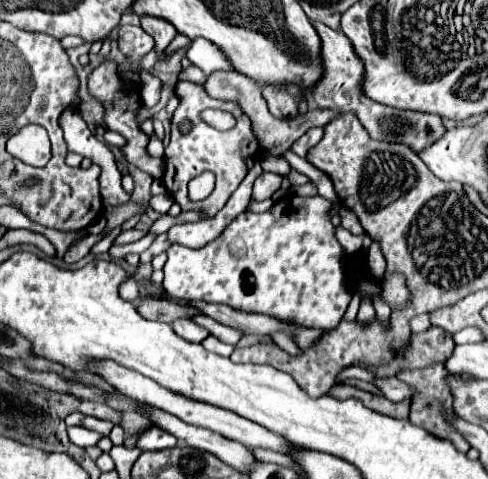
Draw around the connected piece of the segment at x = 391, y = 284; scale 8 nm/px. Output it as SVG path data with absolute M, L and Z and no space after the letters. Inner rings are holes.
M393 275L389 281L381 281L381 297L389 307L403 307L409 301L409 291L405 287L403 275Z

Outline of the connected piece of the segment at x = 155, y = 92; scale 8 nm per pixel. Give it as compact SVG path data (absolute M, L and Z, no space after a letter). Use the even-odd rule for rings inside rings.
M142 71L140 79L140 96L143 105L147 108L152 108L160 99L161 82L152 71Z

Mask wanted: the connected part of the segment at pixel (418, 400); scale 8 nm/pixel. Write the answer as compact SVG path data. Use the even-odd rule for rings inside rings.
M433 363L431 367L423 367L423 369L403 369L399 371L399 379L405 381L407 385L413 387L415 395L413 395L413 403L411 403L411 423L427 429L429 433L441 437L441 439L449 439L453 441L453 445L467 453L471 449L471 445L463 439L463 435L459 435L459 431L455 431L455 427L451 427L451 419L455 417L455 411L453 411L453 395L451 395L451 389L447 385L447 377L451 373L447 371L447 367L443 367L443 363Z

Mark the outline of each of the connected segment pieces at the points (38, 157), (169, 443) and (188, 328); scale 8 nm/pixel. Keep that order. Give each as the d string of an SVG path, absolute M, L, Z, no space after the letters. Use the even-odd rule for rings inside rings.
M25 125L19 133L13 135L13 141L7 141L7 151L27 165L43 167L51 159L49 135L45 127Z
M155 425L141 431L137 437L137 449L141 449L141 451L159 451L159 449L175 447L175 445L177 445L177 439L169 433L163 433L163 429L159 429Z
M190 319L174 321L173 331L175 331L179 337L183 337L183 339L187 339L187 341L193 341L193 343L201 343L203 339L209 337L209 331L207 331L205 327L197 325L195 321Z

